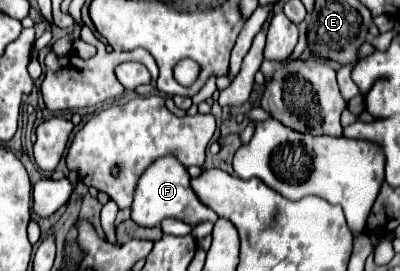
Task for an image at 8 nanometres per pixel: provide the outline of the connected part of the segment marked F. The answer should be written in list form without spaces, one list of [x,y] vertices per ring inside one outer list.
[[[174,154],[158,158],[138,180],[132,204],[132,220],[140,226],[158,226],[164,218],[178,218],[190,226],[196,226],[212,218],[212,214],[214,212],[210,212],[210,208],[206,208],[206,204],[198,202],[198,196],[194,196],[194,190],[190,188],[190,174],[184,164],[178,164]]]

